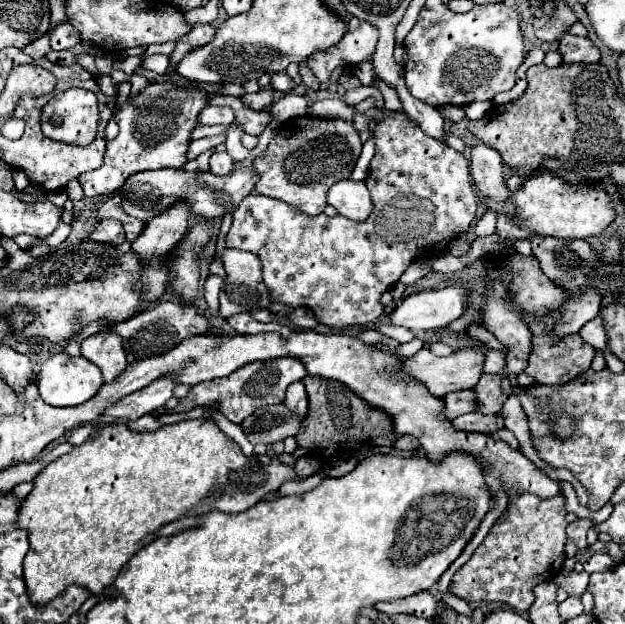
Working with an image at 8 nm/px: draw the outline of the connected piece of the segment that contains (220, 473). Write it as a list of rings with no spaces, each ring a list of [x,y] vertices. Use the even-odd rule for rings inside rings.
[[[185,420],[185,422],[177,422],[177,424],[169,424],[159,428],[157,432],[131,432],[123,422],[115,422],[109,424],[107,428],[93,432],[91,438],[87,442],[83,442],[81,446],[75,446],[69,454],[59,456],[57,460],[49,462],[33,480],[33,490],[29,492],[29,496],[23,500],[21,508],[19,508],[19,516],[17,516],[17,526],[25,528],[29,532],[29,552],[25,556],[25,586],[27,586],[27,596],[33,602],[33,606],[41,608],[45,604],[49,604],[57,594],[63,594],[67,590],[67,586],[71,584],[79,584],[83,588],[87,588],[91,594],[99,596],[107,586],[111,586],[119,574],[119,570],[123,568],[123,564],[137,552],[141,550],[145,544],[149,544],[151,540],[143,540],[149,534],[155,534],[161,526],[175,522],[183,516],[201,516],[201,514],[209,514],[211,510],[223,510],[227,514],[235,514],[235,512],[245,512],[251,506],[255,506],[261,498],[265,498],[269,492],[275,492],[285,480],[297,478],[293,468],[287,464],[281,464],[277,460],[273,462],[247,462],[249,458],[241,454],[241,448],[237,444],[233,444],[231,438],[227,438],[213,420]]]

